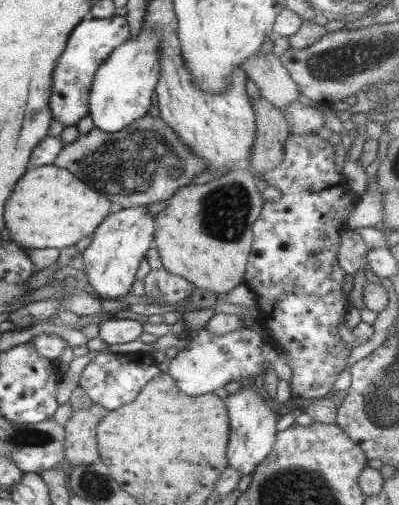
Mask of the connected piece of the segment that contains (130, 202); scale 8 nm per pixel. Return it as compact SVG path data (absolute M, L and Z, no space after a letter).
M148 114L127 124L118 132L107 133L94 127L69 145L64 144L54 164L69 170L86 186L92 187L92 190L111 200L116 208L130 208L170 199L180 187L190 185L192 179L207 168L205 160L192 154L175 131L160 117Z

